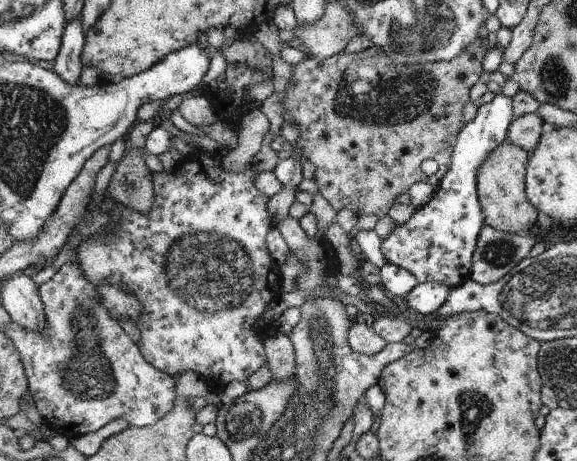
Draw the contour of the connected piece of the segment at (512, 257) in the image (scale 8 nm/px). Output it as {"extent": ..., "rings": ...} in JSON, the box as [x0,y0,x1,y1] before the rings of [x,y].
{"extent":[472,225,542,285],"rings":[[[491,225],[483,227],[474,251],[472,280],[482,285],[497,282],[513,271],[542,238],[531,233],[501,232]]]}

